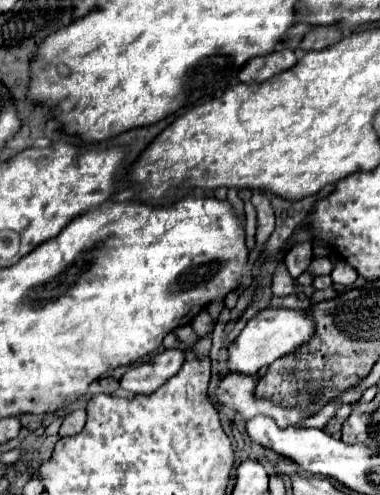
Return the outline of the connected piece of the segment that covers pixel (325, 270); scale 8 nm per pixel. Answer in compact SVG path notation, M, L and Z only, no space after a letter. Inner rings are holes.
M316 256L316 258L312 260L312 264L310 264L308 270L310 270L314 276L318 276L318 274L330 274L332 268L334 268L334 266L332 266L332 262L330 262L328 258L318 258L318 256Z

